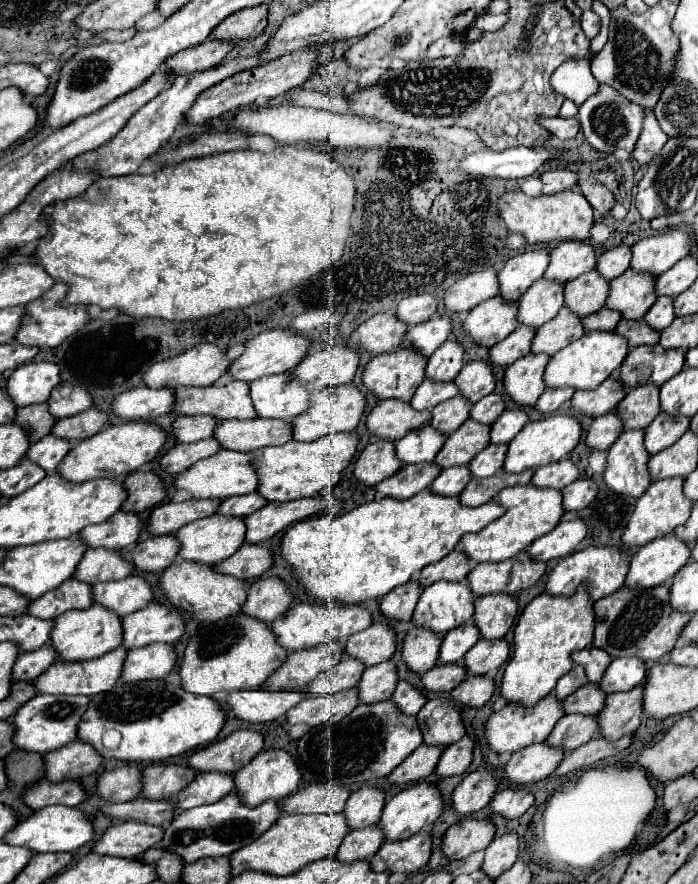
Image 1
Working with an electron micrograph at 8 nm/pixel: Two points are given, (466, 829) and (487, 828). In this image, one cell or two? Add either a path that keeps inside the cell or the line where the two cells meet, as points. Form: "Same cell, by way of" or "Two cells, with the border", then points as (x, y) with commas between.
Same cell, by way of (477, 829)

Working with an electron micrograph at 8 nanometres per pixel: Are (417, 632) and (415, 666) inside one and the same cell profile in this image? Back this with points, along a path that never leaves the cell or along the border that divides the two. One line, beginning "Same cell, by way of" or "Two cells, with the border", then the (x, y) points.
Same cell, by way of (421, 639)

